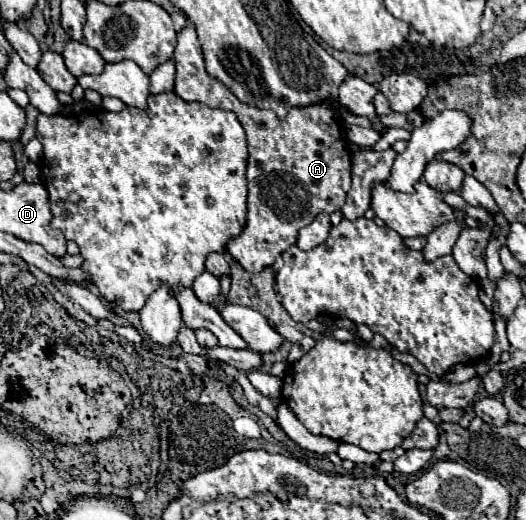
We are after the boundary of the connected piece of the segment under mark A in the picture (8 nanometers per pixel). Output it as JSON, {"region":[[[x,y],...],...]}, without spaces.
{"region":[[[192,25],[184,27],[178,33],[178,43],[172,61],[176,63],[176,81],[174,81],[174,93],[180,95],[184,101],[202,101],[208,103],[208,107],[220,107],[230,109],[238,115],[246,137],[248,137],[248,223],[244,231],[228,243],[228,253],[248,271],[248,273],[260,273],[266,267],[272,267],[280,253],[284,253],[290,245],[296,243],[298,231],[306,225],[310,225],[316,215],[320,213],[334,213],[340,211],[346,193],[350,189],[350,149],[346,141],[342,141],[340,135],[340,121],[334,113],[334,107],[330,101],[306,105],[306,107],[292,107],[286,115],[286,119],[278,119],[278,115],[270,109],[260,109],[256,105],[248,105],[240,101],[222,81],[208,75],[204,69],[202,49],[196,37],[196,29]]]}

